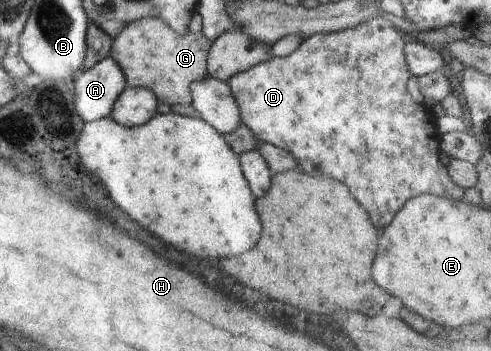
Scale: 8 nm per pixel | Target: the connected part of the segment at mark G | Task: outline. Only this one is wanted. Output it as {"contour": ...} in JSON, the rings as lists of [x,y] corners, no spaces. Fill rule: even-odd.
{"contour":[[[144,17],[127,24],[114,38],[111,57],[124,73],[128,87],[150,88],[158,102],[192,105],[191,84],[208,76],[211,41],[204,33],[178,34],[161,18]]]}

